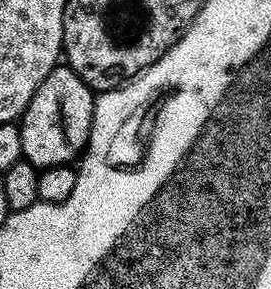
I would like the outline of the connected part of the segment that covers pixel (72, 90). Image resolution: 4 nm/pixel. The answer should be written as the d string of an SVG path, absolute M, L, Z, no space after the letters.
M68 66L53 68L20 117L22 155L36 169L73 165L85 153L94 117L95 93Z

